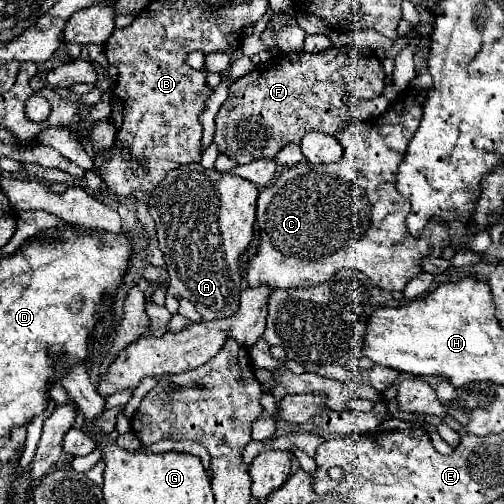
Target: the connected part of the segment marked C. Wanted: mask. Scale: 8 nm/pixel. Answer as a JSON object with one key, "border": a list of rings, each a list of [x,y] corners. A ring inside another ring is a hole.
{"border":[[[405,90],[391,102],[385,114],[367,122],[351,122],[341,132],[343,158],[335,164],[297,164],[285,168],[281,176],[267,188],[261,190],[257,200],[257,222],[261,226],[259,232],[259,248],[247,268],[249,286],[271,286],[271,288],[301,288],[315,286],[327,282],[339,268],[355,268],[361,270],[367,278],[373,280],[375,286],[387,292],[401,292],[411,278],[421,272],[421,262],[425,256],[439,258],[443,250],[451,244],[449,230],[441,222],[429,222],[421,236],[411,236],[407,232],[405,218],[409,216],[411,206],[407,198],[399,196],[397,184],[397,168],[405,158],[407,146],[419,126],[423,116],[425,90]]]}

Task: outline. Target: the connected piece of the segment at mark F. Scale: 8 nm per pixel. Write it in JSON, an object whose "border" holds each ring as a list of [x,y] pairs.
{"border":[[[339,46],[327,48],[323,56],[309,52],[289,52],[275,54],[269,62],[263,62],[253,68],[247,76],[231,82],[229,98],[223,102],[221,110],[215,116],[215,136],[219,152],[235,160],[237,164],[249,164],[253,160],[273,160],[279,150],[287,144],[299,144],[301,138],[315,130],[323,134],[337,134],[349,120],[349,100],[351,98],[375,98],[383,94],[385,88],[385,72],[375,54],[367,54],[365,48],[357,46]]]}

